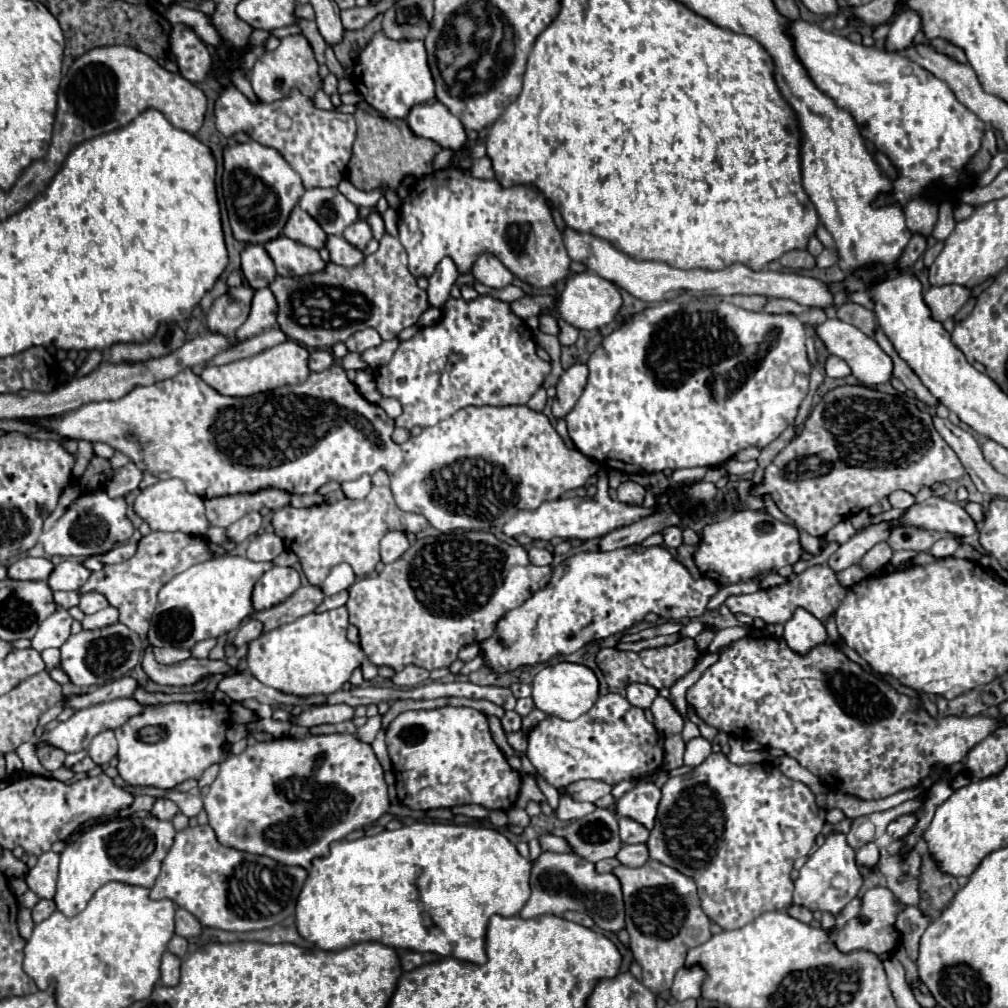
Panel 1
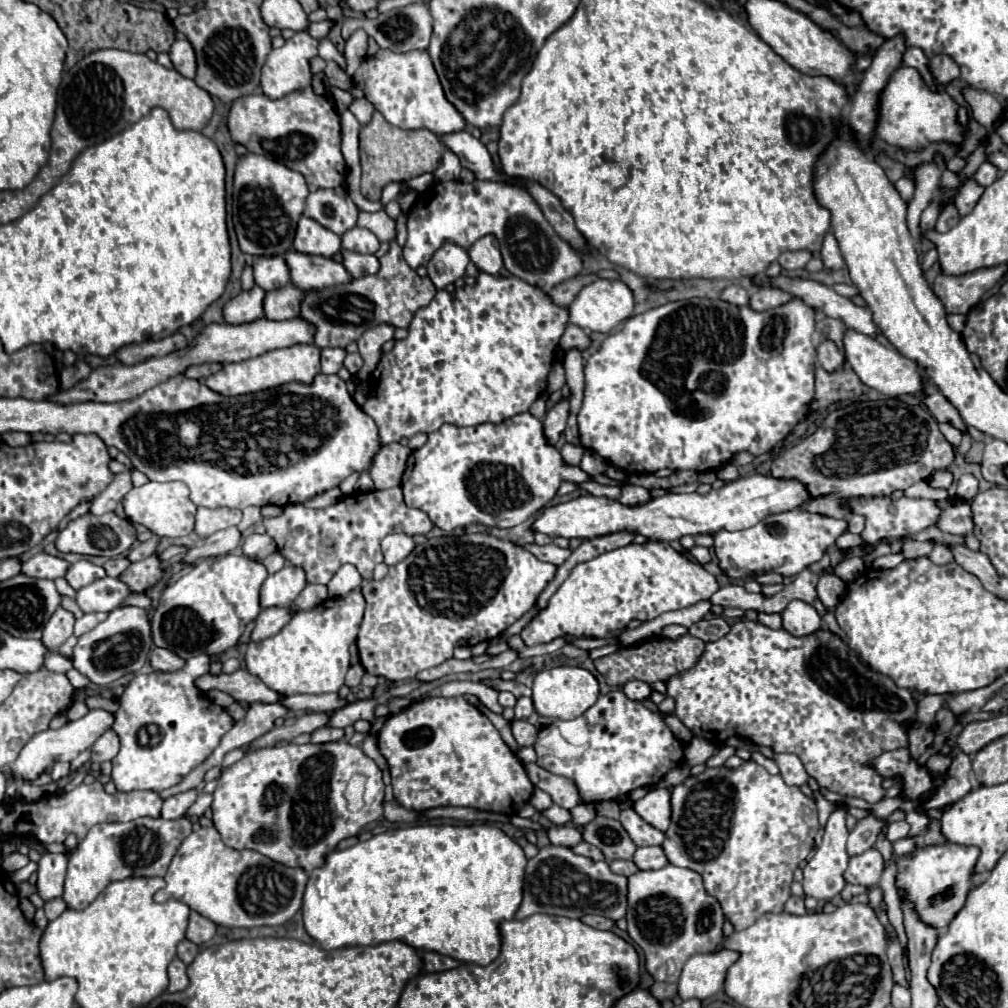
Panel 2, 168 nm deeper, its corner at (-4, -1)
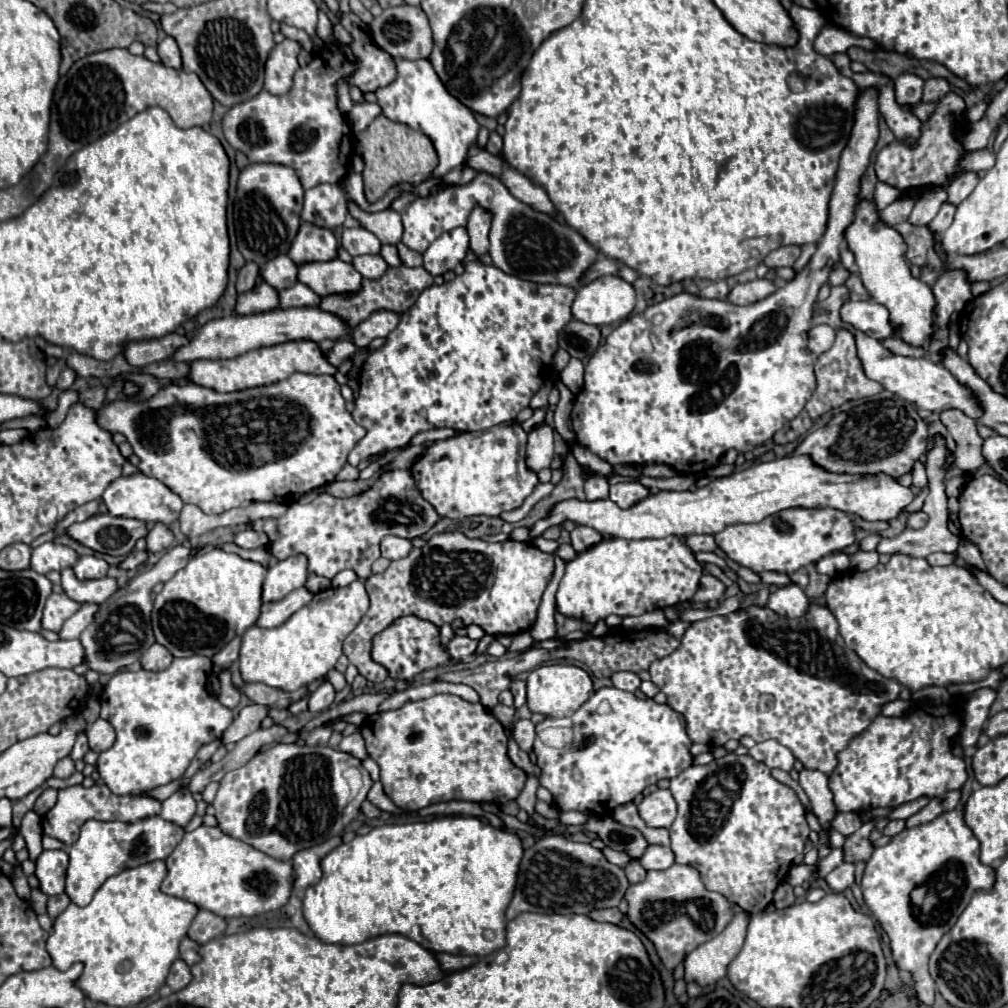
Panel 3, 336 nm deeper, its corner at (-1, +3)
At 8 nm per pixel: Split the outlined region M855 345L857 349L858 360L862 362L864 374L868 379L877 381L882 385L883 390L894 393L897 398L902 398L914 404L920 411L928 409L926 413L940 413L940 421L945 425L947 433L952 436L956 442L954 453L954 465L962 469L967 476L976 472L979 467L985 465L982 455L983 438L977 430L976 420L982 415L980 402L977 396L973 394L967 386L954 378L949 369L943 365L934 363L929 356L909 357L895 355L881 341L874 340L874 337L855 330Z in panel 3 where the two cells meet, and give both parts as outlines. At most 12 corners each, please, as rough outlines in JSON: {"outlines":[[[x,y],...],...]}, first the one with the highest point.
{"outlines":[[[855,330],[868,379],[928,414],[974,420],[977,396],[928,355],[895,355]],[[960,409],[940,412],[956,442],[953,462],[970,476],[985,465],[976,420]]]}

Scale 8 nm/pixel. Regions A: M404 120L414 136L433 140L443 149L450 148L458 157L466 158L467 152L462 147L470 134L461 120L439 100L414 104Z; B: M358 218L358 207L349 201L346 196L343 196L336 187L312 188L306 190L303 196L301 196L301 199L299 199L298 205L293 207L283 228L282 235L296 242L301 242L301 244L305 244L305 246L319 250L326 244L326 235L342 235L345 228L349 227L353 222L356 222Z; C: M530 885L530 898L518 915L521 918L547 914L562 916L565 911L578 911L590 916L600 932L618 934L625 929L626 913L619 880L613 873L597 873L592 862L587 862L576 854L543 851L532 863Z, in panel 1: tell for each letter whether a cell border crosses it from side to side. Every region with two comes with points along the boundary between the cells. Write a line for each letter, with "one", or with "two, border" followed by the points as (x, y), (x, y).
A: one
B: two, border (297, 205), (313, 219), (326, 234)
C: one

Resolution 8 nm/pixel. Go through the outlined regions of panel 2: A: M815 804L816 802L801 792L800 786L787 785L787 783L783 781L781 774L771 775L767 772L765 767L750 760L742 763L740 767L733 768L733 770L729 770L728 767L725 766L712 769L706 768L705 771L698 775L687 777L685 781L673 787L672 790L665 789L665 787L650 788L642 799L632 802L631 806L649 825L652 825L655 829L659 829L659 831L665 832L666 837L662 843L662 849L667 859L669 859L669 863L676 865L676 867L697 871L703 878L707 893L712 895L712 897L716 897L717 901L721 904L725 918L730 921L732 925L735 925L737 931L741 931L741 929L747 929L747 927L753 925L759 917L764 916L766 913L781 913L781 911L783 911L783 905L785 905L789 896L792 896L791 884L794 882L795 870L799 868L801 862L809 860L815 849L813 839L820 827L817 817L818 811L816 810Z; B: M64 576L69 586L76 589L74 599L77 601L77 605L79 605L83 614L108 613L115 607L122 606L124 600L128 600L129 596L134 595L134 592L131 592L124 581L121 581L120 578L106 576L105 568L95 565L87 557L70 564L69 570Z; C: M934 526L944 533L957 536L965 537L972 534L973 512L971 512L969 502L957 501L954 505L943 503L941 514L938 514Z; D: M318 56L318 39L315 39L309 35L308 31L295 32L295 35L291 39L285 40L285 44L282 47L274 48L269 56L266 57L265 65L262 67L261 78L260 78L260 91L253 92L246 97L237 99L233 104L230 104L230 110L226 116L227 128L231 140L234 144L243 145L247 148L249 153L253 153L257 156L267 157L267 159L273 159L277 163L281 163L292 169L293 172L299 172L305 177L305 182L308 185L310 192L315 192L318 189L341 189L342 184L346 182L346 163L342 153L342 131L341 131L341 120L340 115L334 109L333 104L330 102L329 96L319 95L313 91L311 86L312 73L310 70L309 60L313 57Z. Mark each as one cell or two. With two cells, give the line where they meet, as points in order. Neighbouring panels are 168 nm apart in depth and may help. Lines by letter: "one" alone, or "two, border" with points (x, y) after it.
A: two, border (670, 790), (671, 814), (666, 832)
B: two, border (105, 576), (90, 583), (76, 590)
C: one
D: two, border (310, 86), (292, 90), (276, 99), (260, 91)

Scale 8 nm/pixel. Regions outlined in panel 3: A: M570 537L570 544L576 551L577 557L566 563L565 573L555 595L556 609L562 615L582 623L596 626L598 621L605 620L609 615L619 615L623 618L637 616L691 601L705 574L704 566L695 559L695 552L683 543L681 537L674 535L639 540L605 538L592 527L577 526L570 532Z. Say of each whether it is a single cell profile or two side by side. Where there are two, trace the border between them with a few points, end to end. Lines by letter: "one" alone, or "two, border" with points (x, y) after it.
A: two, border (604, 538), (590, 546), (577, 554)

